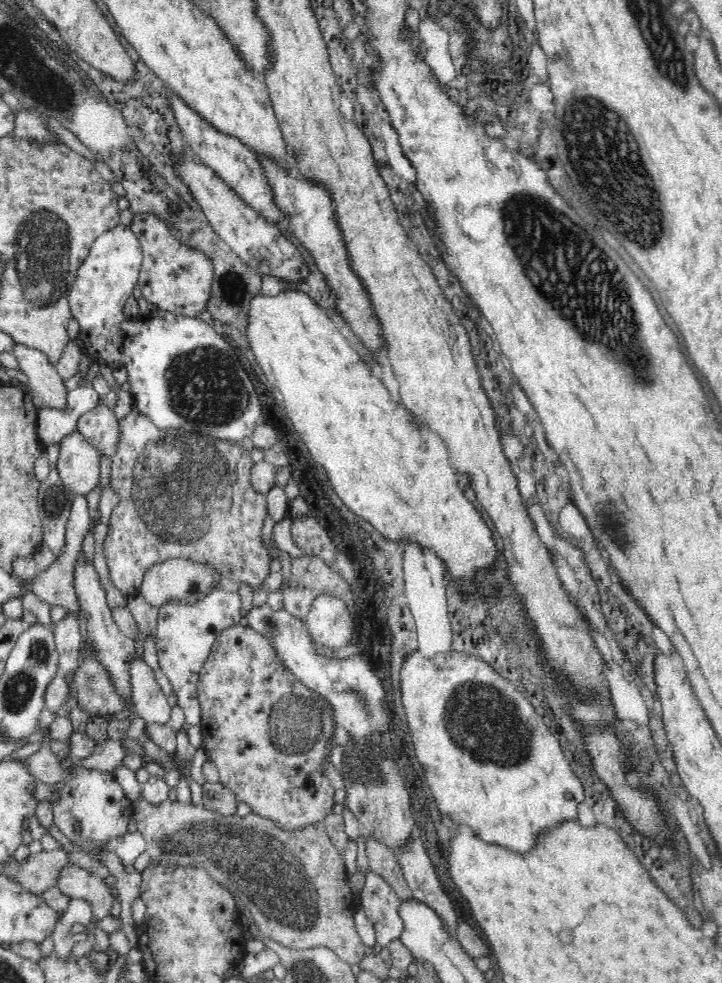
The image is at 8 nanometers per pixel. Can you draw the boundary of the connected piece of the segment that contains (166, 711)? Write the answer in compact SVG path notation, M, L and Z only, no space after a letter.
M137 655L131 660L129 682L135 713L145 722L168 723L171 708L167 697L152 668Z

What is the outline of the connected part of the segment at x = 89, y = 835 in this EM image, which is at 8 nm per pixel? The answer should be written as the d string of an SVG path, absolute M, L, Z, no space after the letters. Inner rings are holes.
M79 766L74 770L72 780L64 784L60 798L53 803L54 826L58 827L60 834L66 836L72 844L86 851L100 849L108 841L128 833L127 826L133 819L133 804L125 796L118 782L115 782L111 772L100 772ZM75 826L80 826L80 832L76 834Z

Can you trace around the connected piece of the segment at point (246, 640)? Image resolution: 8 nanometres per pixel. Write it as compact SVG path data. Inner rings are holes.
M242 625L230 626L230 628L222 630L222 634L218 634L218 638L214 640L210 654L208 654L206 662L204 662L202 670L199 672L197 684L197 697L199 698L202 713L202 722L200 724L203 734L202 746L208 756L208 760L212 761L216 768L215 779L234 794L236 802L248 804L252 813L266 817L266 819L278 824L278 827L290 829L290 831L310 826L312 823L323 822L326 816L333 813L333 806L335 805L335 790L327 781L326 775L321 771L322 760L324 760L328 752L326 744L322 744L322 741L331 739L336 728L333 726L333 716L324 714L324 708L310 708L310 700L315 700L315 698L312 698L312 694L314 694L312 690L302 684L290 672L290 669L281 664L281 657L277 656L276 648L273 648L272 637ZM280 816L286 816L286 822L276 822L274 820L274 818L280 818Z

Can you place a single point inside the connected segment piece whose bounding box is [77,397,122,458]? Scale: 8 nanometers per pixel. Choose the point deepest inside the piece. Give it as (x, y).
(100, 427)

